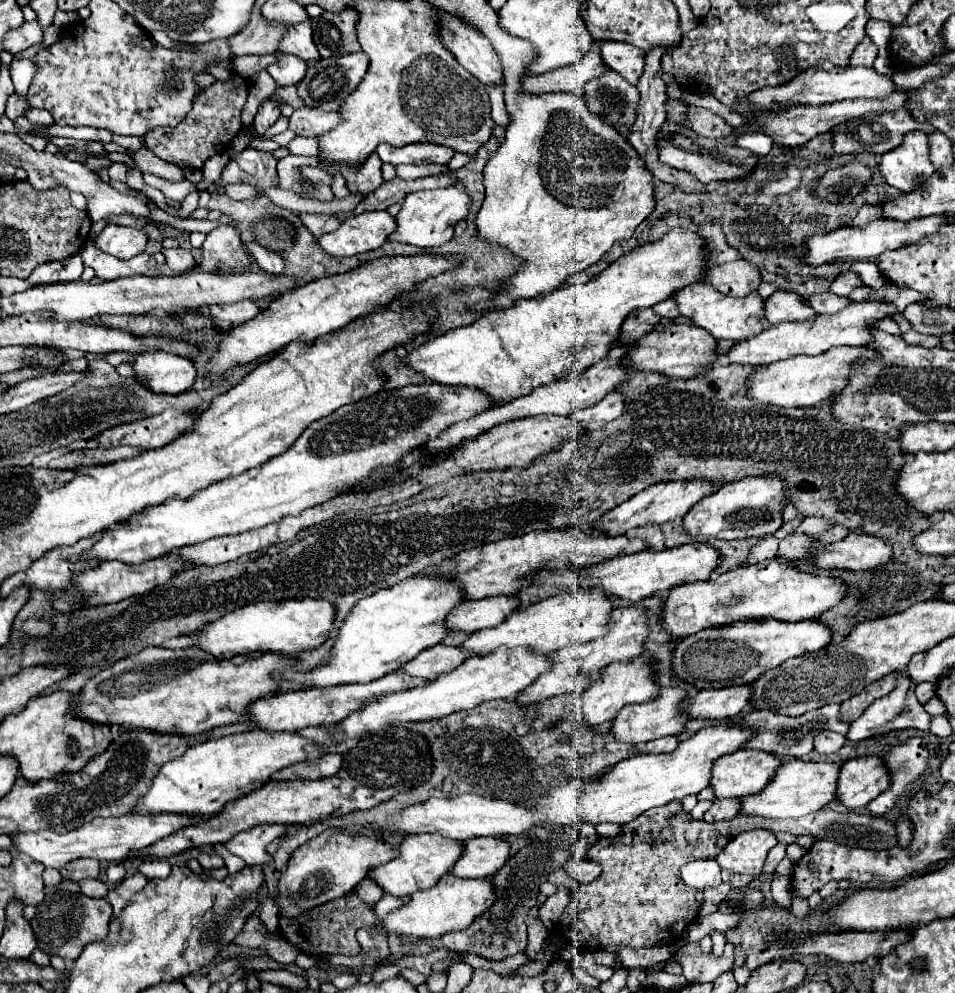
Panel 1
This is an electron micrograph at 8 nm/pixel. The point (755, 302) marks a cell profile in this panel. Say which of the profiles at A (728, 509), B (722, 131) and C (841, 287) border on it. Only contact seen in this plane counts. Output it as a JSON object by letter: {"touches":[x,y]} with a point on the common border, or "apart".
{"A":"apart","B":"apart","C":"apart"}

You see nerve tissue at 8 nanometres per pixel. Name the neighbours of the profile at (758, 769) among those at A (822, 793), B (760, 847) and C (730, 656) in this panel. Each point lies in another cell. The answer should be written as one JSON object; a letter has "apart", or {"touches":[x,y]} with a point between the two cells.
{"A":{"touches":[766,784]},"B":"apart","C":"apart"}

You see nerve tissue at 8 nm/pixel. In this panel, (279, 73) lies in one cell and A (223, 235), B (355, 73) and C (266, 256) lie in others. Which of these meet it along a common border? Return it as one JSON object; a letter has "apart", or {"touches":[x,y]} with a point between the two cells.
{"A":"apart","B":{"touches":[303,77]},"C":"apart"}

